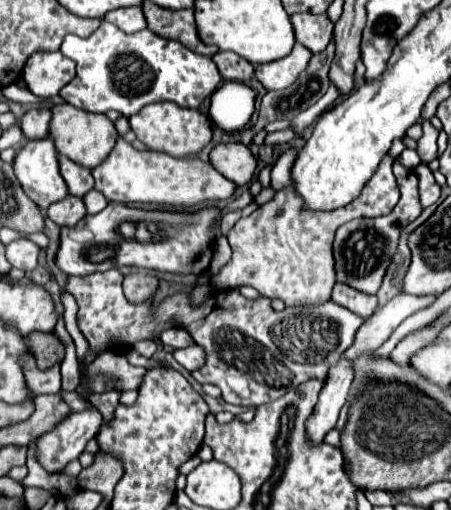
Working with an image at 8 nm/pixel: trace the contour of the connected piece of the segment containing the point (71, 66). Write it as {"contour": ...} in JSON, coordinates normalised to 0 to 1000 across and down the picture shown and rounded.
{"contour":[[[131,100],[73,104],[55,131],[51,155],[69,182],[86,190],[122,190],[166,151],[166,124]]]}

